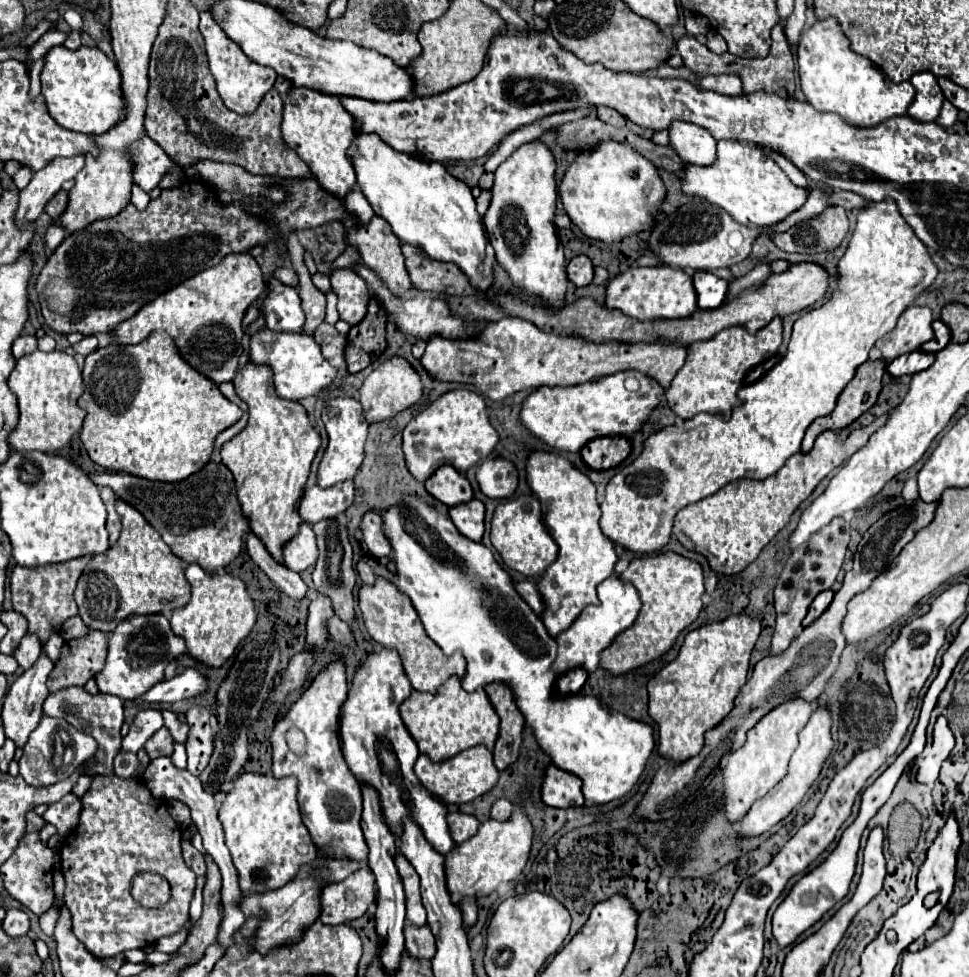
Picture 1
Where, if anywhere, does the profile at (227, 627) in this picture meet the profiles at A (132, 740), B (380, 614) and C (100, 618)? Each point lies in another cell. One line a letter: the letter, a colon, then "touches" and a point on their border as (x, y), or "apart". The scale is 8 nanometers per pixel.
A: apart
B: apart
C: touches (189, 594)

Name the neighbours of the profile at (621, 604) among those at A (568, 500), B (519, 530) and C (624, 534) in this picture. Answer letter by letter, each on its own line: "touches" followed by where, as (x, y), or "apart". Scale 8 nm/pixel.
A: touches (585, 606)
B: apart
C: apart

